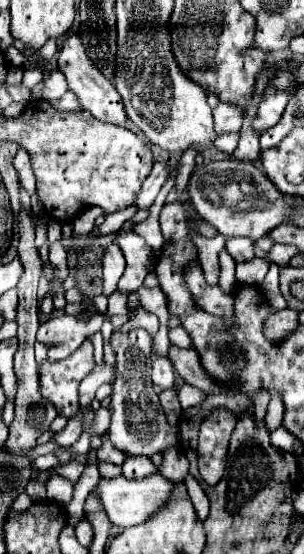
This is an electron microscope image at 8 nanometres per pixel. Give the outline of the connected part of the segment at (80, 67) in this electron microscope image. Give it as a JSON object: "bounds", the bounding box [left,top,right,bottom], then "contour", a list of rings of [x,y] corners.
{"bounds":[58,32,126,126],"contour":[[[70,32],[64,42],[62,42],[62,48],[58,52],[58,70],[66,76],[66,82],[68,82],[68,90],[72,90],[80,102],[80,108],[82,110],[88,110],[94,118],[102,120],[102,122],[114,122],[118,126],[124,126],[126,122],[126,112],[124,112],[124,106],[122,106],[122,100],[120,100],[120,94],[116,92],[116,88],[112,86],[112,82],[108,82],[100,72],[98,68],[94,68],[92,60],[88,60],[84,48],[82,48],[82,42],[78,38],[76,32]]]}

